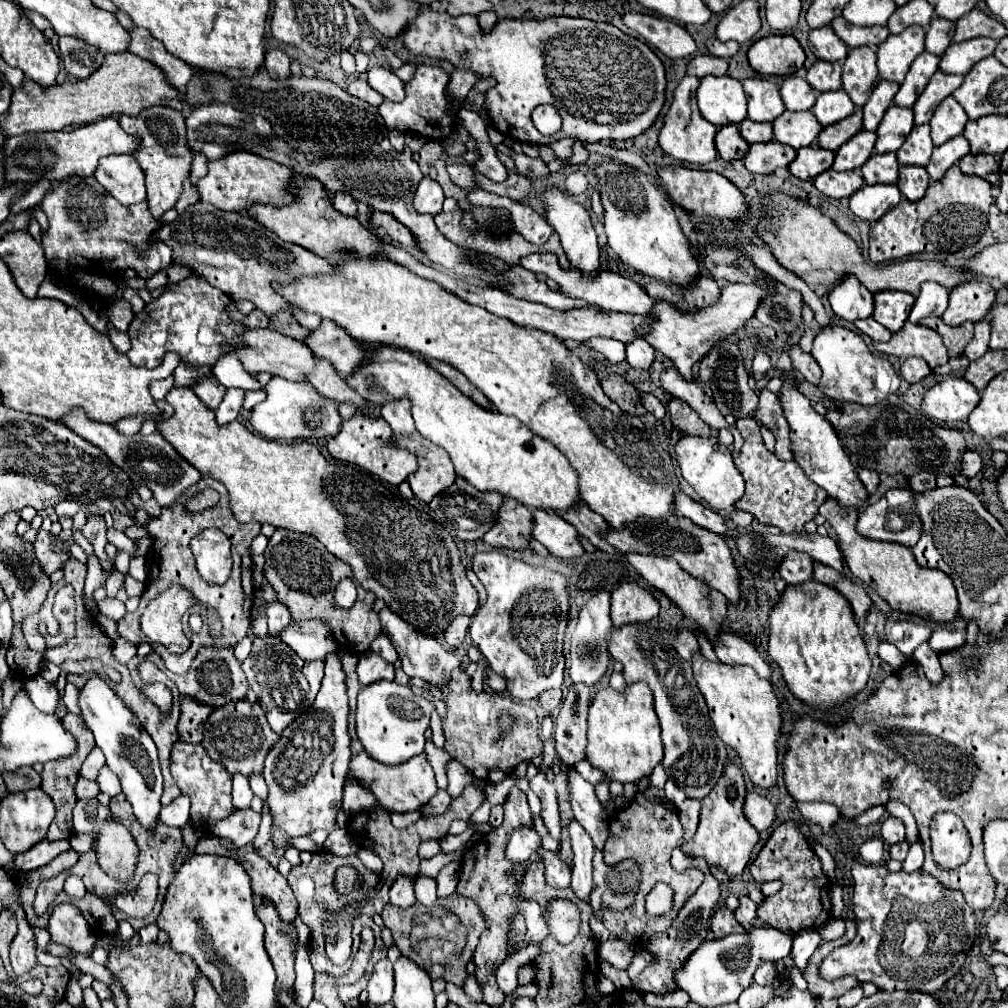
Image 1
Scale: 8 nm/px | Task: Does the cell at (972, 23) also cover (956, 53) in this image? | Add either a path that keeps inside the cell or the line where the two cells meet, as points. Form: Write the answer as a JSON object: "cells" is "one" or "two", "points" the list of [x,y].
{"cells":"two","points":[[952,41],[959,43],[964,42],[965,40],[971,40],[971,38],[978,37],[993,38],[993,40],[998,41]]}

